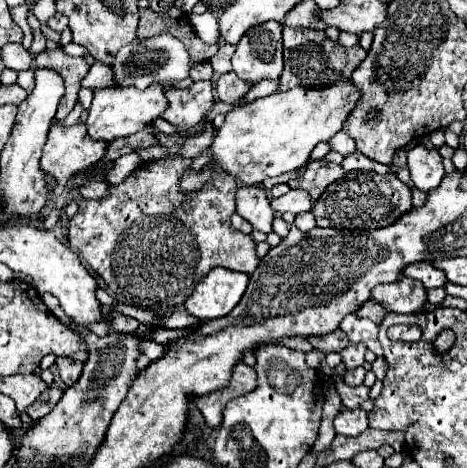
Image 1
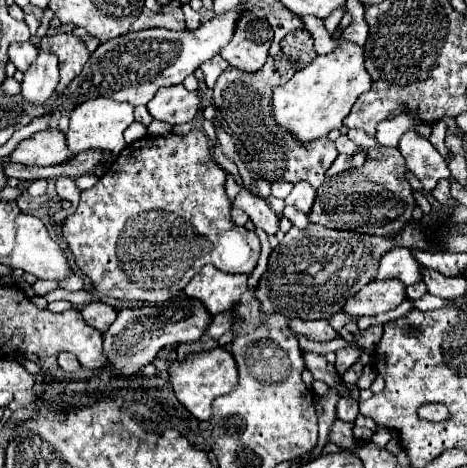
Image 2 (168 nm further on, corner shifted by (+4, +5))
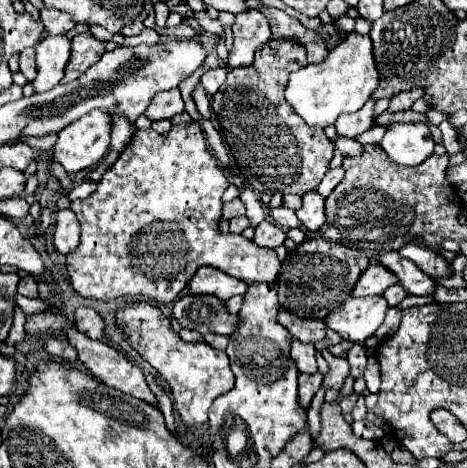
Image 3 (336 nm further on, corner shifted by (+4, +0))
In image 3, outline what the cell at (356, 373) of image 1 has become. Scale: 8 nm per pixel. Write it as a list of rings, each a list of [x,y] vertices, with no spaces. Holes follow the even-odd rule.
[[[354,344],[350,350],[348,350],[348,356],[346,360],[350,362],[350,374],[354,378],[362,376],[362,372],[366,370],[366,346],[364,344]]]

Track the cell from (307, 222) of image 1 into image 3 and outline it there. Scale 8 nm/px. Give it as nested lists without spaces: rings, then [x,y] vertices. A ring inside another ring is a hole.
[[[286,206],[270,208],[268,216],[270,216],[270,218],[274,220],[274,224],[280,226],[280,228],[298,228],[298,226],[300,226],[300,222],[298,222],[298,218],[296,218],[296,212],[290,210],[290,208],[286,208]]]

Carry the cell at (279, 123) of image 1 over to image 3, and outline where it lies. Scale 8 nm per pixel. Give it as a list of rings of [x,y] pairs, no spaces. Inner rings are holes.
[[[348,34],[320,64],[308,64],[302,70],[290,74],[290,82],[286,88],[286,100],[294,106],[294,110],[304,118],[308,126],[328,126],[334,124],[336,118],[344,112],[360,110],[372,92],[380,84],[380,72],[372,54],[370,36]]]

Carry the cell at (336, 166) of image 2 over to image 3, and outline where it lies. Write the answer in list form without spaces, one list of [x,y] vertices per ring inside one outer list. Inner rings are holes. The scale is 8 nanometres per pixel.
[[[336,168],[336,170],[328,170],[326,172],[326,176],[322,178],[322,182],[320,182],[320,186],[318,186],[318,194],[322,194],[324,198],[340,184],[340,180],[342,180],[342,168]]]

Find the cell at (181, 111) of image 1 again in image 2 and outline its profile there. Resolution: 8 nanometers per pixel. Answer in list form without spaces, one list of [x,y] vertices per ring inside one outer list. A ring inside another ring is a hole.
[[[172,85],[156,91],[154,99],[148,103],[148,111],[158,121],[182,125],[196,117],[200,101],[198,91],[188,91],[184,85]]]

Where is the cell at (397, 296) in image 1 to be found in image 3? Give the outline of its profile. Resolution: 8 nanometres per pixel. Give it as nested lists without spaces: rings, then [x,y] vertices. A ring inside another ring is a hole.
[[[350,296],[334,312],[330,312],[324,322],[328,324],[328,328],[338,332],[342,340],[362,344],[382,324],[384,314],[386,314],[386,300],[382,296],[374,298]]]

